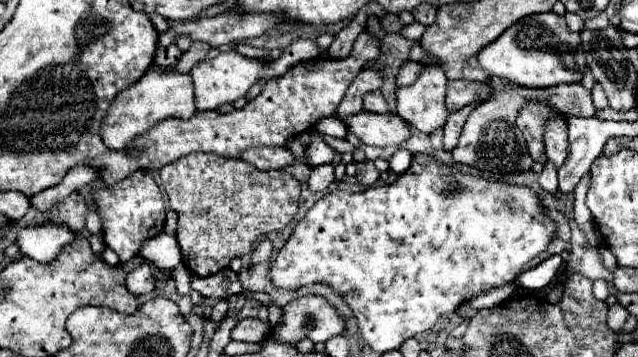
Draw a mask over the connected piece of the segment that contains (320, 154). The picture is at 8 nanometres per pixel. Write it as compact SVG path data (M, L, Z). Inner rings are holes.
M318 133L310 137L308 145L304 147L304 155L308 159L310 167L316 165L324 165L324 163L332 163L334 159L334 149L324 141L324 137L320 137Z

